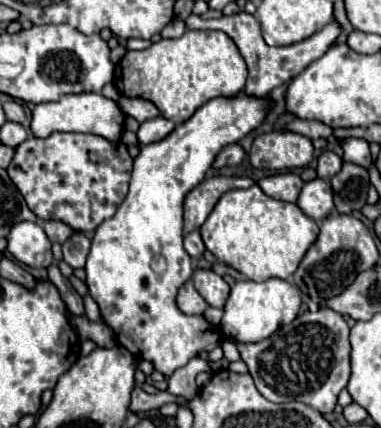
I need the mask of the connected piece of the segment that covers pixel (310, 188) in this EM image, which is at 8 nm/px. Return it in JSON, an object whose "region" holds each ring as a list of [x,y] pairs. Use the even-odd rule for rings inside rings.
{"region":[[[314,178],[314,180],[306,182],[304,188],[300,190],[298,206],[312,220],[316,220],[316,222],[324,220],[334,210],[330,182],[322,180],[322,178]]]}

